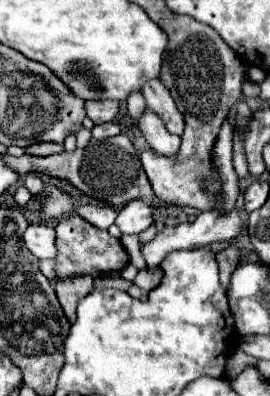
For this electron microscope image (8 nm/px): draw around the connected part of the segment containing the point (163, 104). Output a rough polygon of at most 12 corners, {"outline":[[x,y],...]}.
{"outline":[[159,79],[143,83],[147,107],[167,131],[183,135],[183,115]]}

